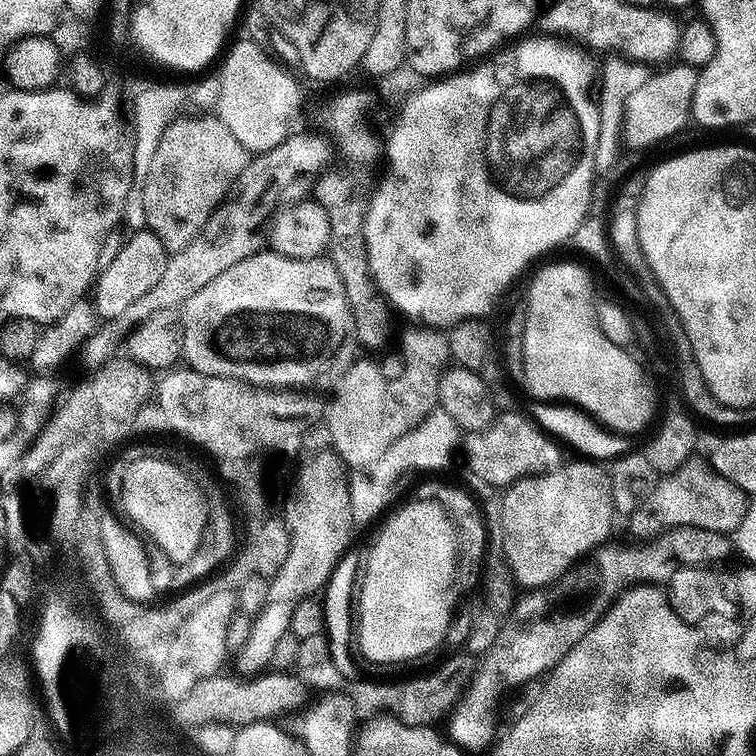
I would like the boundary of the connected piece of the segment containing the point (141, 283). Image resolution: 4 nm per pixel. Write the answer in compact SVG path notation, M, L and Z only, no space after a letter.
M147 230L133 232L127 238L129 240L113 254L112 261L103 265L94 284L94 307L104 320L113 320L126 314L126 310L130 310L130 306L134 306L142 294L148 293L158 283L158 278L162 278L162 270L166 270L170 253L154 233Z

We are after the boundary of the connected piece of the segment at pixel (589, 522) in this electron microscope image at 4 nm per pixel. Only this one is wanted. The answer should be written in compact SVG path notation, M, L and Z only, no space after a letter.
M577 459L577 464L561 463L553 472L526 476L503 489L500 500L500 540L504 543L504 560L511 579L524 590L544 590L556 583L579 556L596 548L612 532L612 491L607 471L599 463Z

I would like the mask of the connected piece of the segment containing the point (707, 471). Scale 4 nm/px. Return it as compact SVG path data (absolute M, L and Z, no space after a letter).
M693 458L678 470L661 475L650 498L646 498L646 502L642 502L642 506L627 517L626 524L629 534L637 536L640 542L651 541L670 528L686 526L732 534L742 522L749 503L749 497L715 472L707 459Z

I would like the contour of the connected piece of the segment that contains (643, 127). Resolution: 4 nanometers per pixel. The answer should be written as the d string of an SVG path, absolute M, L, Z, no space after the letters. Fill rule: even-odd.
M678 62L645 79L634 90L632 103L624 118L623 139L632 148L648 148L678 133L691 121L694 92L697 90L699 71L688 64ZM677 64L676 66L674 66Z

